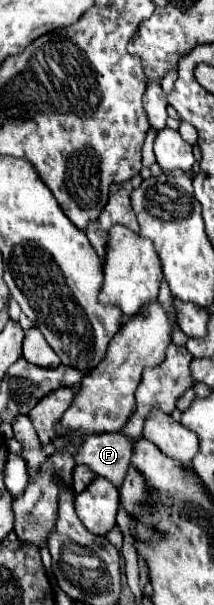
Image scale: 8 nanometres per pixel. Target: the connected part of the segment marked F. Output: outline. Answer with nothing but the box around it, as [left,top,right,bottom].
[73,432,133,488]

